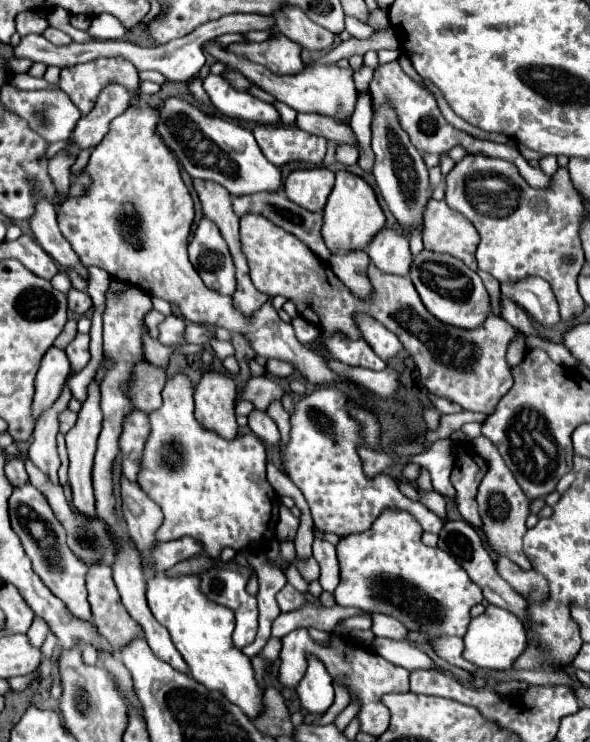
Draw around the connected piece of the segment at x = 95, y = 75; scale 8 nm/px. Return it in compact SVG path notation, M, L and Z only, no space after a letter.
M100 58L88 64L62 68L58 84L80 108L82 116L86 116L92 110L92 104L100 94L100 88L104 88L104 84L110 82L124 84L130 90L138 90L138 70L124 58Z

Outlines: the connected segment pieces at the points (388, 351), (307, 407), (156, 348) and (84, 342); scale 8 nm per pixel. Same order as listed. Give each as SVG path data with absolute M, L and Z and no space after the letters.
M356 314L356 326L360 328L362 338L372 346L372 350L382 360L390 360L392 356L396 356L404 350L400 340L396 340L396 334L392 334L386 326L376 322L372 316Z
M336 384L320 386L310 396L304 396L300 402L296 402L296 412L292 414L290 422L290 444L286 450L282 450L284 470L310 504L316 530L338 536L364 532L388 508L406 510L426 532L438 534L442 530L444 522L422 502L408 500L390 476L378 474L374 480L364 476L362 460L356 454L356 446L364 444L360 436L360 424L348 416L346 394Z
M144 330L144 352L146 352L146 360L152 366L166 368L168 360L170 360L170 354L172 354L172 348L170 346L162 346L158 340L152 340L148 336L148 330Z
M76 334L76 338L66 348L68 360L70 360L72 368L76 368L76 372L80 372L88 364L88 360L90 360L88 342L90 342L90 336L88 334Z

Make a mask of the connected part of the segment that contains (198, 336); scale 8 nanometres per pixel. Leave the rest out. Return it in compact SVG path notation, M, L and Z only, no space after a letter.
M188 322L186 326L186 340L190 344L206 344L214 338L214 332L208 328L208 326L202 326L202 324L194 324L194 322Z

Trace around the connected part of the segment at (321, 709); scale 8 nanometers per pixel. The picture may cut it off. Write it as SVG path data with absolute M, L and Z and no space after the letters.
M314 654L308 656L308 670L298 682L296 692L302 708L312 714L324 714L334 702L332 678L328 676L324 662L318 660Z

